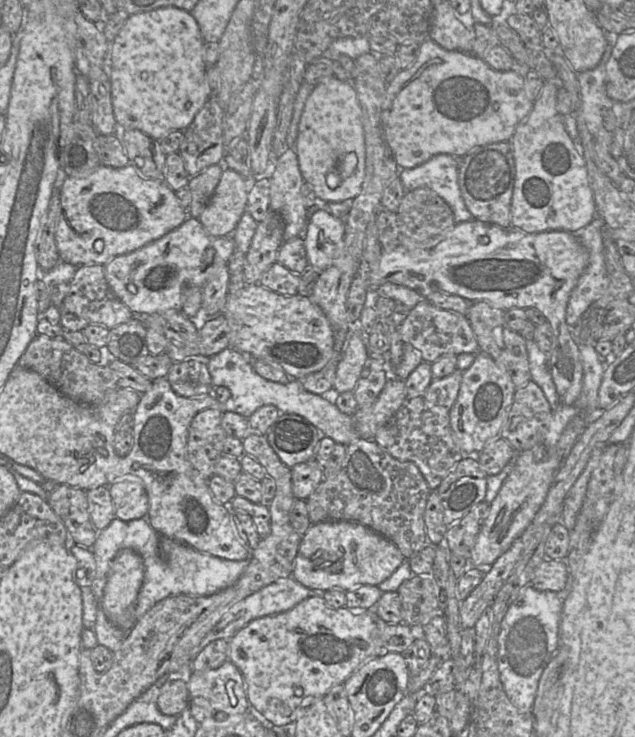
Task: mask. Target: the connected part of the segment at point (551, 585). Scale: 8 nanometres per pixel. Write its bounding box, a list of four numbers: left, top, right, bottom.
[530,558,568,592]

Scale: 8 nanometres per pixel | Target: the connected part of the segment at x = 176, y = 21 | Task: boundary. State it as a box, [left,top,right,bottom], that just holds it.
[108,7,209,141]

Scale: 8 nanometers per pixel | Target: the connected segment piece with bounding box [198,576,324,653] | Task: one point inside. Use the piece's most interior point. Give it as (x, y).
(285, 593)

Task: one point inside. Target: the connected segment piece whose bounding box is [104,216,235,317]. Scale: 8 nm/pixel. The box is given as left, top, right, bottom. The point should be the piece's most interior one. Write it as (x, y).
(152, 279)

